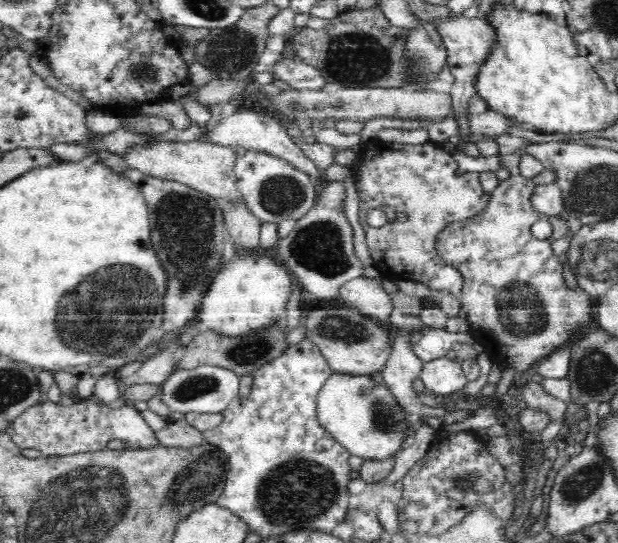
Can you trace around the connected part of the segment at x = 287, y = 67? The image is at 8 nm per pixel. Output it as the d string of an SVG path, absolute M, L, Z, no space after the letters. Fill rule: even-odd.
M282 58L274 65L272 73L295 90L317 91L331 87L319 70L296 58Z

